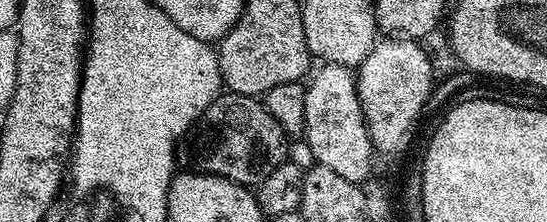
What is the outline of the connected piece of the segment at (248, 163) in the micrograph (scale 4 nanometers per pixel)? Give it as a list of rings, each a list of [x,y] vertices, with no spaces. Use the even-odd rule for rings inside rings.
[[[223,93],[217,95],[212,101],[212,105],[208,105],[205,113],[198,118],[198,122],[181,140],[176,159],[179,164],[190,162],[186,164],[208,175],[219,175],[243,185],[259,185],[277,166],[287,162],[288,137],[282,126],[276,121],[276,117],[272,117],[272,113],[268,113],[266,104],[261,98],[253,95]]]

